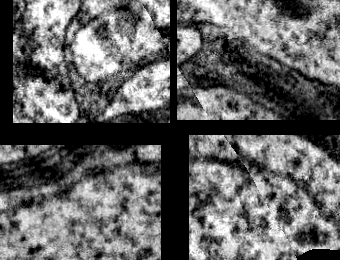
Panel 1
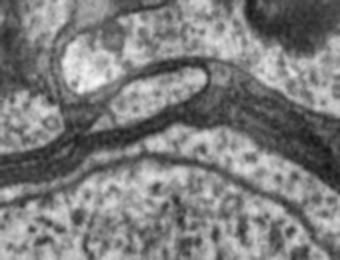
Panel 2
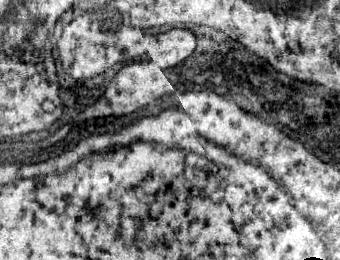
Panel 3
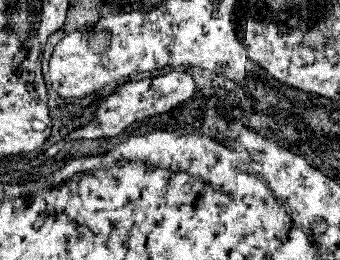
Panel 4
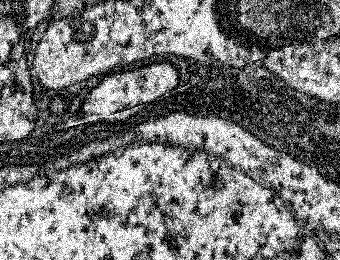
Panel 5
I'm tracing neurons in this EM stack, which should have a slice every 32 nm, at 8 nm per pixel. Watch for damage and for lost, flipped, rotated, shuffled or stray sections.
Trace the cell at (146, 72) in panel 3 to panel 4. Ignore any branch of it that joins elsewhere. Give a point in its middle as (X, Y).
(135, 102)

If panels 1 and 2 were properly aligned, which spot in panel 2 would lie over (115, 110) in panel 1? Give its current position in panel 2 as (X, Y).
(101, 124)

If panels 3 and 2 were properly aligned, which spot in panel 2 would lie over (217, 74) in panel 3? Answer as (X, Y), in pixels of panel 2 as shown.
(231, 109)

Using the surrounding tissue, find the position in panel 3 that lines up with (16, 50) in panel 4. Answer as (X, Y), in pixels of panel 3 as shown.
(26, 32)

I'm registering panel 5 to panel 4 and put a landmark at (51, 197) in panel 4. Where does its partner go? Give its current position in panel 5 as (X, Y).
(69, 176)

